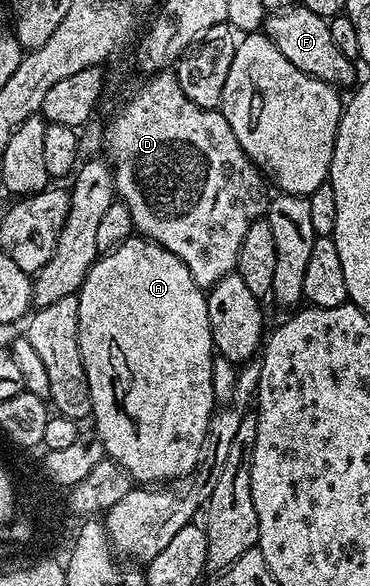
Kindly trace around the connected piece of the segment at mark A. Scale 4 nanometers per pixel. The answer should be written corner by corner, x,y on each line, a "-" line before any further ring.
132,235
122,241
110,253
104,253
92,265
83,280
83,286
77,294
79,299
79,346
81,363
89,383
91,396
91,417
95,426
93,432
101,439
104,454
115,461
130,475
135,483
175,483
178,477
190,478
198,470
207,443
207,428
211,426
211,417
217,412
217,402
213,395
213,363
217,356
213,335
209,331
209,311
207,310
207,293
189,275
189,267
165,247
145,237

